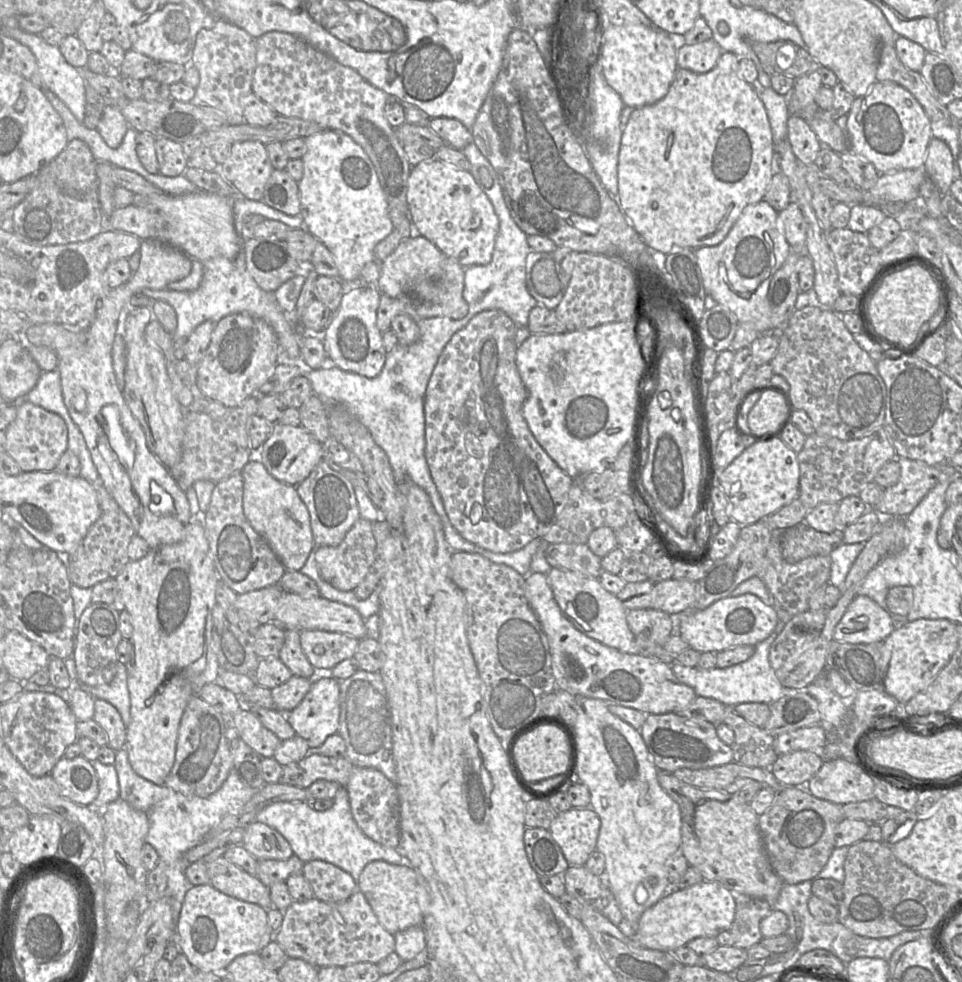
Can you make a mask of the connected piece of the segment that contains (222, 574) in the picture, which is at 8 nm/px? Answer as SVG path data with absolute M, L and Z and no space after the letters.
M235 472L217 482L207 511L201 515L219 580L238 595L279 585L286 569L269 543L250 525L243 510L243 476Z

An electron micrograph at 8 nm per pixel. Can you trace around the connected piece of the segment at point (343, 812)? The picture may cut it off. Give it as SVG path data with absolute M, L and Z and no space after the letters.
M340 787L333 801L333 806L326 811L316 811L308 801L276 802L261 810L256 816L256 821L278 831L290 844L293 854L304 863L312 860L329 862L349 873L356 882L364 867L372 861L382 860L391 864L411 866L407 858L397 848L385 847L361 831L353 818L345 788Z

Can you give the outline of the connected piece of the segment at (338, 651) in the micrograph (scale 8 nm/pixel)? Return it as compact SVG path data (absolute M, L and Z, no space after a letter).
M300 631L301 647L314 668L331 669L341 661L353 658L359 639L337 632Z

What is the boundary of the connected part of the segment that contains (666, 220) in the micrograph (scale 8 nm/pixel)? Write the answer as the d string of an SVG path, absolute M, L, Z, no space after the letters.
M723 51L717 65L707 73L695 73L678 68L675 78L664 98L651 105L634 108L622 130L618 158L618 204L645 244L655 252L670 254L675 249L697 249L716 246L724 240L729 230L738 220L743 210L761 201L776 170L776 155L771 126L762 100L754 87L739 75L739 57Z

